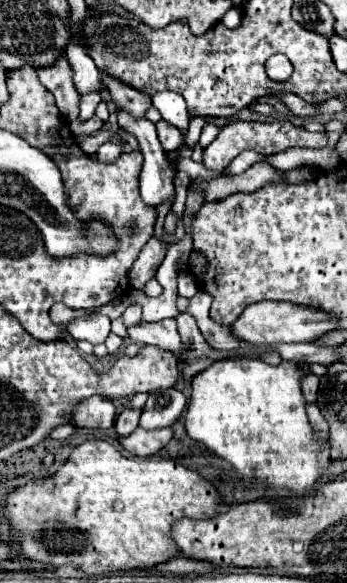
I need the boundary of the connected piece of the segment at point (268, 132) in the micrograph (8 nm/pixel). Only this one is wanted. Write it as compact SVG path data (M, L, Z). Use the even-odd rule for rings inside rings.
M238 121L226 125L218 137L204 149L204 165L208 171L218 173L218 175L228 175L230 163L244 151L252 149L264 157L288 151L292 147L308 147L308 149L320 149L328 145L328 135L326 133L308 133L300 127L294 127L290 121L272 121L272 123L258 123L258 121Z

